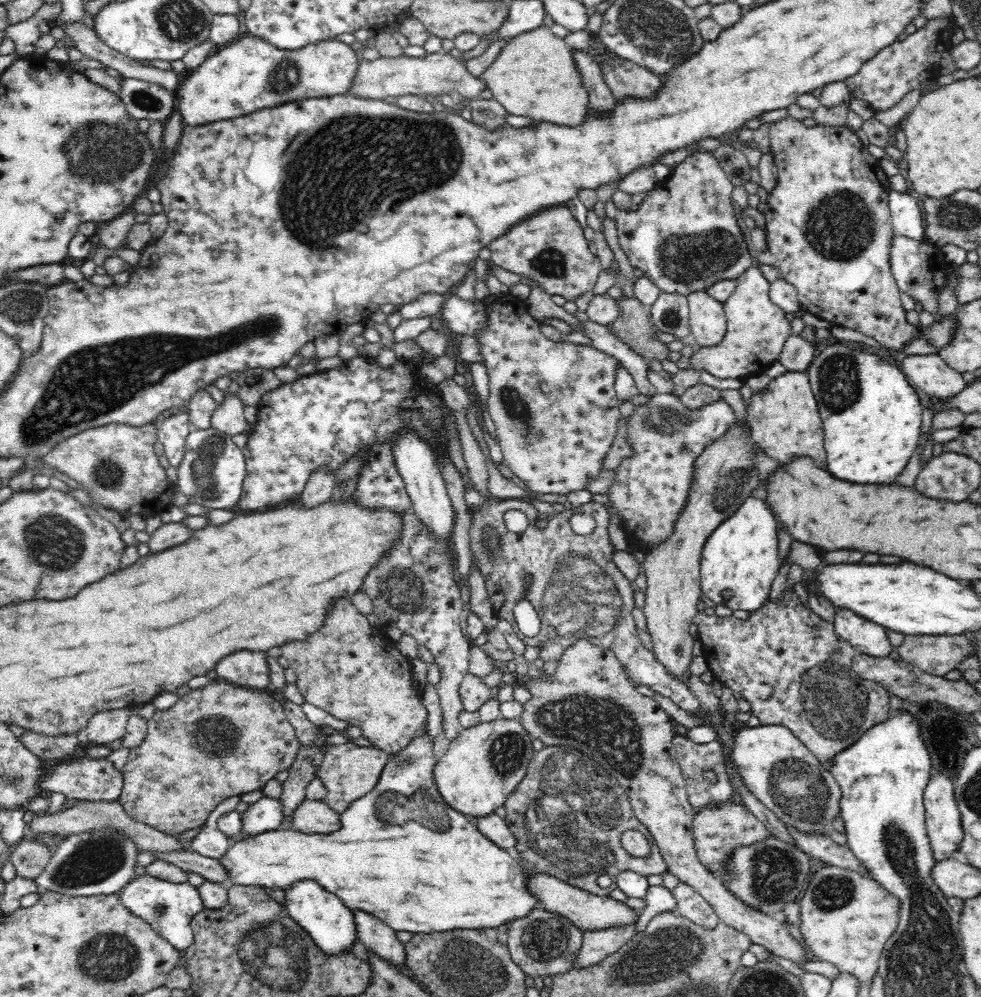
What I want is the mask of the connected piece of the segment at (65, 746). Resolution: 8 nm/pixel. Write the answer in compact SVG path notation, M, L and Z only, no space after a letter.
M27 731L17 739L41 760L72 756L80 748L76 735L48 736Z

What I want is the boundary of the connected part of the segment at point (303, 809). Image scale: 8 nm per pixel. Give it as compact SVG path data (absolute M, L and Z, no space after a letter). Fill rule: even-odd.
M306 798L294 810L291 827L304 834L330 834L342 828L340 815L324 801Z

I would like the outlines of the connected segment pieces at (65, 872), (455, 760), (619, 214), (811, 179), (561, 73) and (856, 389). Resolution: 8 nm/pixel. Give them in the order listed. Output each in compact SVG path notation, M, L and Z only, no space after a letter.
M112 827L66 835L57 842L52 858L34 881L48 891L66 896L114 894L134 876L139 849L126 833Z
M500 718L464 729L433 768L433 779L448 807L470 819L488 816L516 791L535 751L533 739L516 719Z
M698 150L672 168L670 176L648 192L636 212L620 211L611 199L606 202L606 215L615 221L618 241L631 265L640 268L661 292L687 297L692 292L710 288L720 280L736 280L756 261L748 252L739 213L733 208L731 196L734 188L713 153Z
M788 116L769 125L769 139L771 142L770 153L778 169L778 181L776 187L770 194L765 195L764 198L763 209L764 215L766 216L764 226L766 241L769 252L777 258L776 266L778 266L782 278L792 284L796 289L801 309L833 325L844 326L844 328L852 328L852 330L856 330L856 332L862 332L862 334L874 338L876 342L879 342L887 349L899 349L912 342L916 338L920 327L907 322L907 312L900 302L901 291L890 268L892 240L895 236L893 234L889 212L889 192L892 189L886 174L882 170L882 167L880 167L880 163L875 157L870 155L866 146L858 139L856 132L846 125L816 125L814 127L808 127L805 126L801 120Z
M544 25L512 37L510 42L502 48L502 52L496 57L492 66L480 77L486 81L486 88L492 93L492 98L514 116L527 116L537 122L552 122L560 126L580 126L590 110L588 89L582 83L571 48L564 39L556 37L550 31L550 27Z
M837 340L831 345L819 347L806 371L820 408L820 416L824 420L828 472L840 480L856 484L895 482L918 446L923 410L920 398L900 366L892 365L876 352L869 353L861 344Z

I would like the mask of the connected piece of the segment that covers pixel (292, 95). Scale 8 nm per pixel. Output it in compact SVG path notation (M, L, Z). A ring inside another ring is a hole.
M243 30L232 43L219 46L212 56L208 56L186 78L184 84L179 87L180 90L175 91L181 98L178 100L178 110L183 122L188 126L204 126L204 124L246 116L251 112L302 99L336 96L336 94L346 96L350 93L348 88L352 86L360 59L358 47L336 41L334 38L308 44L296 50L284 50Z

